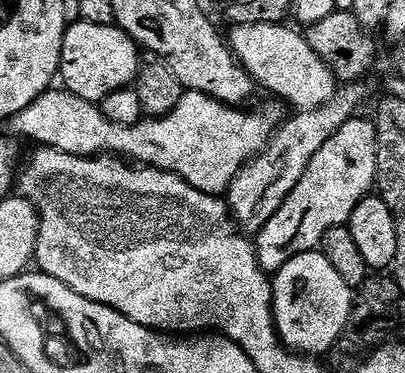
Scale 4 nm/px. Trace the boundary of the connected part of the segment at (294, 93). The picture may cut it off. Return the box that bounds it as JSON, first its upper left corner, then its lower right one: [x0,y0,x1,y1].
[229,23,337,109]

